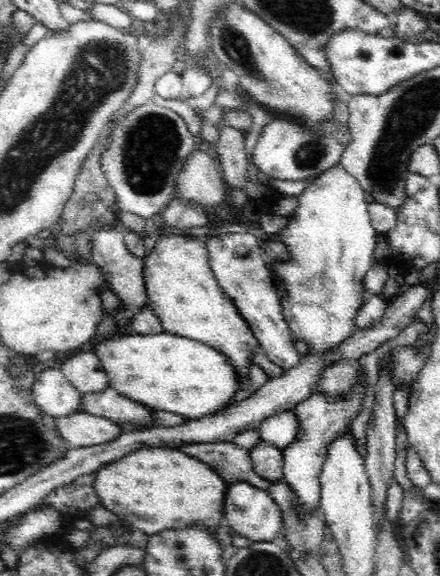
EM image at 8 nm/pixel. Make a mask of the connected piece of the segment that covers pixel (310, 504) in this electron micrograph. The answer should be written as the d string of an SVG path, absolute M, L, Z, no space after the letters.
M360 367L358 383L353 386L348 396L333 400L323 394L312 394L307 400L300 402L293 408L298 417L298 436L294 442L282 450L284 455L283 480L298 497L298 503L308 511L314 513L320 510L321 483L319 480L323 470L328 446L332 440L342 436L346 430L351 430L352 420L362 410L364 398L366 398L366 372Z

